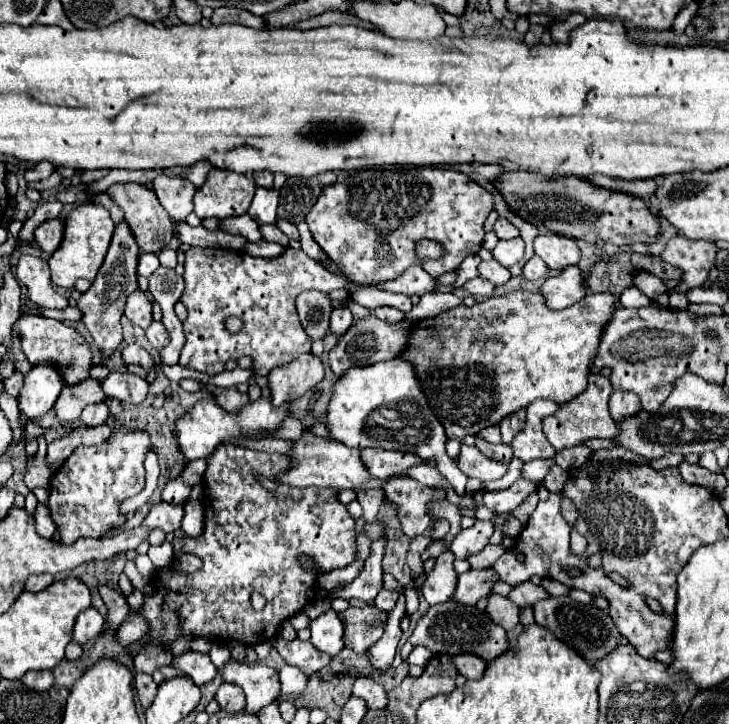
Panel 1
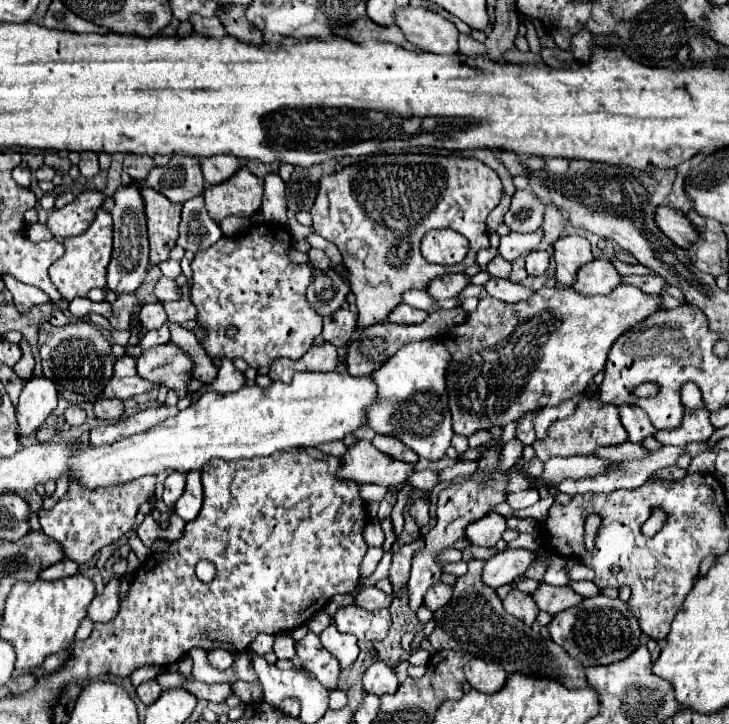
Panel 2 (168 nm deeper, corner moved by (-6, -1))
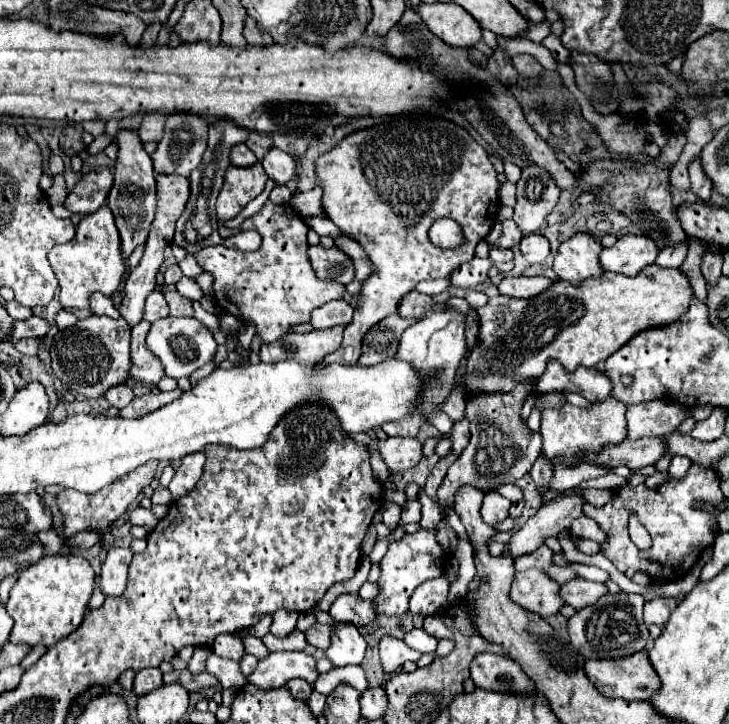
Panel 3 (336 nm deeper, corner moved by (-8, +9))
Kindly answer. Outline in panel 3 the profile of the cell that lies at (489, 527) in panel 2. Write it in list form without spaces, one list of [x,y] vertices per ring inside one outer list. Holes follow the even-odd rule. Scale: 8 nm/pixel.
[[[497,491],[487,493],[483,499],[483,505],[481,505],[481,517],[487,525],[493,527],[495,523],[501,523],[509,517],[509,507],[511,507],[511,501],[505,499],[503,495],[499,495]]]

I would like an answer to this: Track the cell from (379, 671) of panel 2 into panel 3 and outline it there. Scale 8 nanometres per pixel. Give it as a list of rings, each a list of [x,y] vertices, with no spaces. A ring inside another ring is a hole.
[[[385,635],[379,643],[379,657],[383,663],[383,673],[393,675],[397,669],[401,669],[401,665],[405,661],[417,661],[421,657],[421,653],[409,649],[403,641]]]

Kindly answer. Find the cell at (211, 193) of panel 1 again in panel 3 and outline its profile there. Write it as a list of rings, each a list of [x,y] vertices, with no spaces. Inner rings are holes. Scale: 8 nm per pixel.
[[[257,161],[251,167],[227,167],[225,183],[217,197],[217,217],[227,221],[239,215],[249,201],[253,201],[267,183],[263,165]]]

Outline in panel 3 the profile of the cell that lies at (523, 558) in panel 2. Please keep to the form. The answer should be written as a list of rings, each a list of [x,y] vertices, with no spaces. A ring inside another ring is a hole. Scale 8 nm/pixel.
[[[565,495],[549,505],[541,507],[509,541],[509,555],[513,559],[533,553],[547,537],[555,537],[561,529],[569,529],[571,521],[581,517],[581,505],[585,501],[577,495]]]

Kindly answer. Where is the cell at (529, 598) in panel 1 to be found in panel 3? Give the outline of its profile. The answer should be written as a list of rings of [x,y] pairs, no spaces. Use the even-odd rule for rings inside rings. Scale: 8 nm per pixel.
[[[573,579],[561,585],[561,599],[575,609],[593,605],[593,601],[597,601],[597,597],[603,597],[605,593],[607,593],[607,587],[603,583],[593,583],[583,579]]]

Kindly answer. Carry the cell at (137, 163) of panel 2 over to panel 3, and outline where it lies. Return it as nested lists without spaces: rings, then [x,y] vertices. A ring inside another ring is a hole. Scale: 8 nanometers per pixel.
[[[159,113],[153,115],[145,115],[141,127],[139,127],[139,139],[141,143],[149,143],[149,141],[159,141],[163,137],[163,125],[165,125],[165,117]]]

